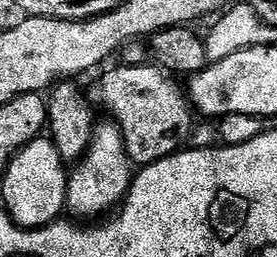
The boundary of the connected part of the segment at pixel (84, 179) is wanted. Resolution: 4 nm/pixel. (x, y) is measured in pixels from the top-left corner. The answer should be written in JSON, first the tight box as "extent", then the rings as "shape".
{"extent":[65,121,136,220],"shape":[[[99,121],[95,125],[88,152],[69,171],[66,180],[65,213],[75,214],[70,216],[78,220],[98,220],[117,211],[118,207],[126,201],[126,195],[129,194],[130,186],[134,182],[136,166],[130,161],[124,136],[113,121],[105,121]]]}

